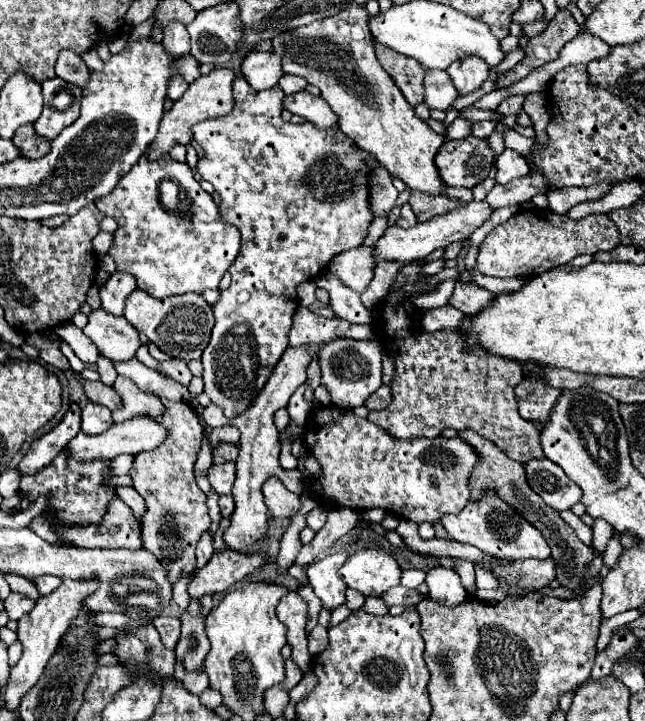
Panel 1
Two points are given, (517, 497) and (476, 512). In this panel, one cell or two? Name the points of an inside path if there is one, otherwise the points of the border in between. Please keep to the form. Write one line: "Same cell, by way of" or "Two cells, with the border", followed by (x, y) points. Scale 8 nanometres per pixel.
Two cells, with the border (469, 500), (481, 499), (486, 492), (497, 493), (506, 503), (509, 503), (509, 506), (514, 507), (524, 519), (527, 519), (539, 531)

